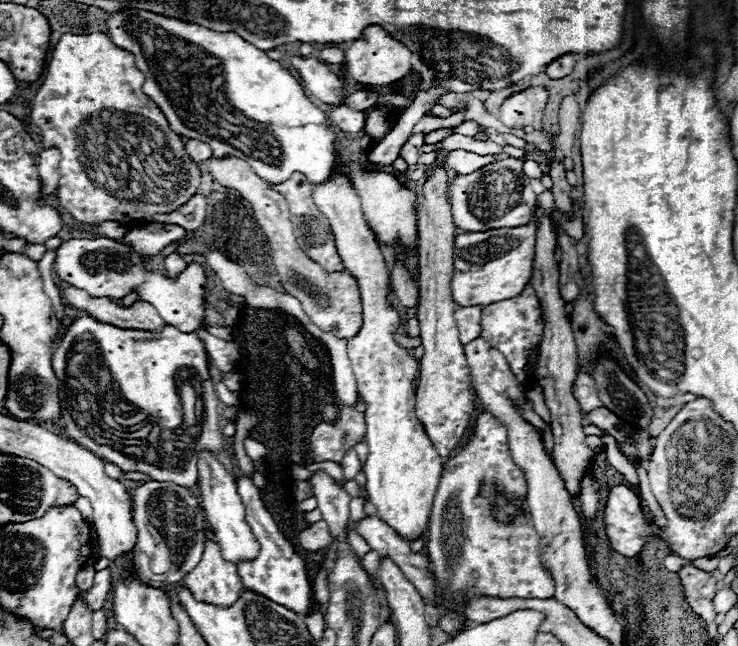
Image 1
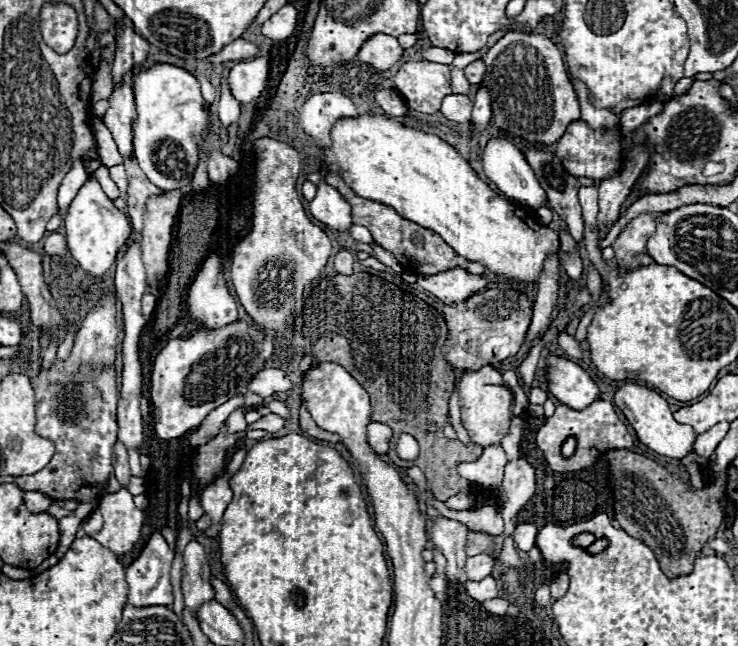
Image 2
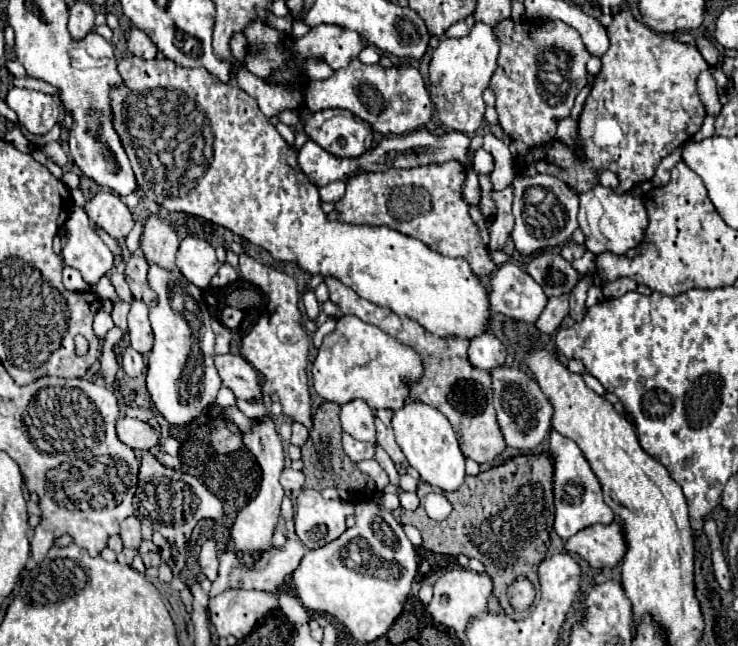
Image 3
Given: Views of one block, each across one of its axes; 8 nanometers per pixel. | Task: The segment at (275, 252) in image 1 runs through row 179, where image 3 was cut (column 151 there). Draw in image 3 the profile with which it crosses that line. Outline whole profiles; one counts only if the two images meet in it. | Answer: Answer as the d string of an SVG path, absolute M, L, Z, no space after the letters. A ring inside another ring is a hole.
M150 216L144 224L140 242L142 242L142 250L144 250L144 256L148 262L158 264L166 270L176 268L174 258L178 252L180 238L168 220L164 220L160 216Z

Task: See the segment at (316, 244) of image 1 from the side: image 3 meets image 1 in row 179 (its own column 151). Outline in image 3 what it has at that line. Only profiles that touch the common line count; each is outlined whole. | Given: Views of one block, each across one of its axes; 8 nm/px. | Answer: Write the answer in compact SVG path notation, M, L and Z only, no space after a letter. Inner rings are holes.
M128 254L124 262L126 262L124 276L126 276L126 282L128 282L130 290L132 290L132 296L142 300L142 302L146 302L148 306L154 306L156 304L156 294L154 294L154 290L146 282L148 262L144 260L144 256Z

